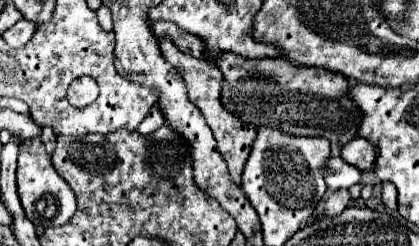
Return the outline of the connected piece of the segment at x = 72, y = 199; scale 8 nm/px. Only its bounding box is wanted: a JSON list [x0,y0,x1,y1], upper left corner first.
[18,138,76,226]

